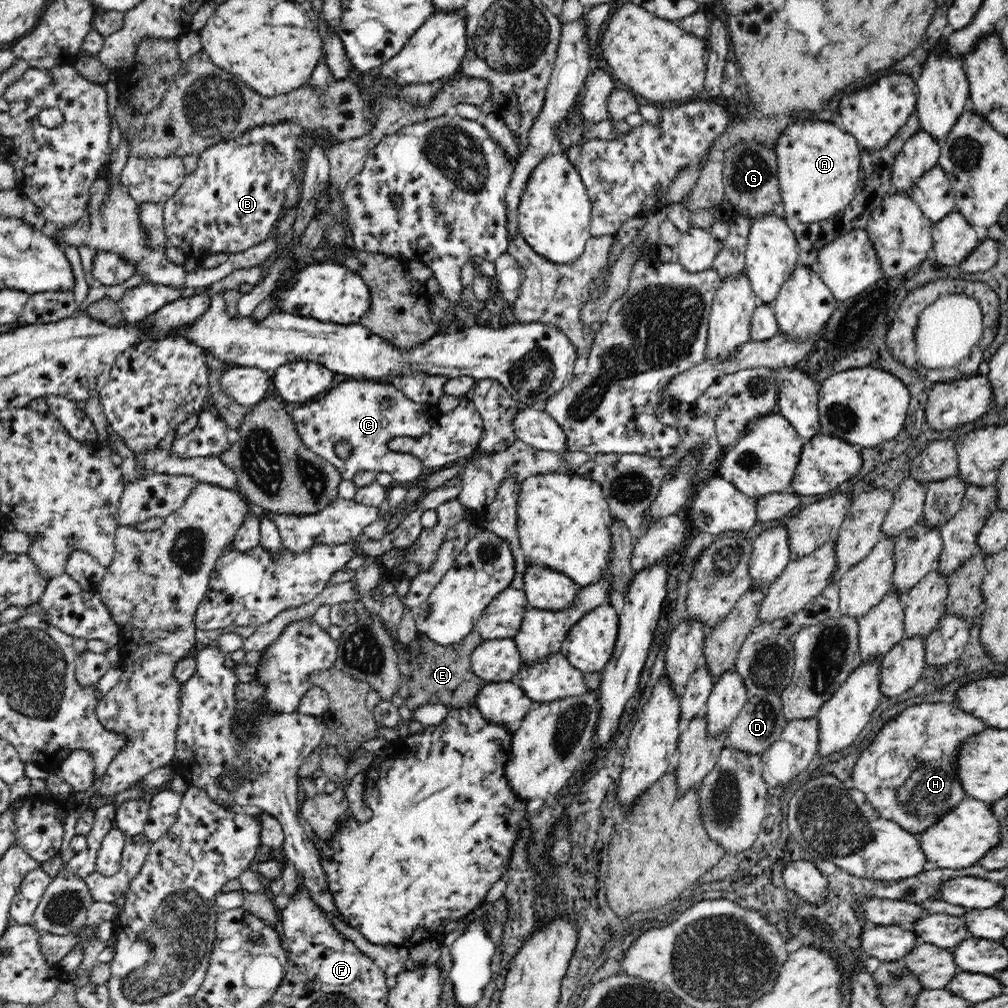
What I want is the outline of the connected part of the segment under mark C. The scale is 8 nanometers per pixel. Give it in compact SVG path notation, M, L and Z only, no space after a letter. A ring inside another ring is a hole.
M351 378L329 390L320 400L296 406L290 416L304 446L334 465L342 479L350 480L358 471L368 470L387 472L397 484L412 484L428 471L418 457L390 450L388 443L396 437L425 436L442 413L436 403L413 402L388 382ZM340 440L348 440L354 448L348 460L340 460L334 454L334 444Z

